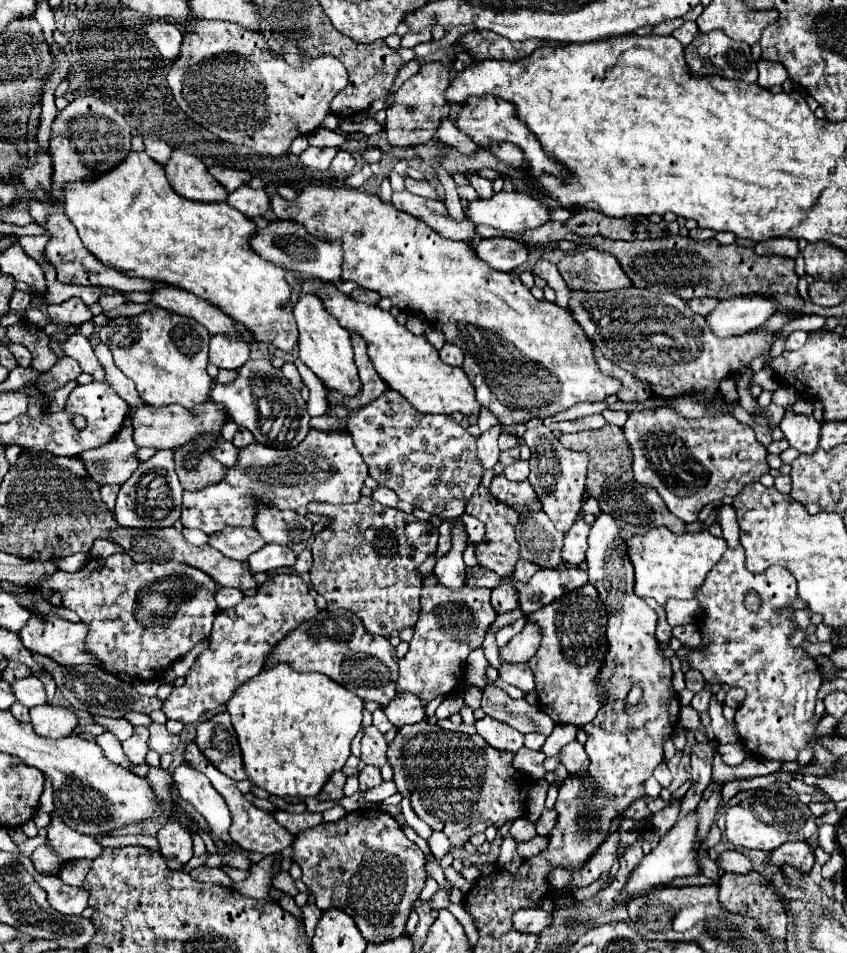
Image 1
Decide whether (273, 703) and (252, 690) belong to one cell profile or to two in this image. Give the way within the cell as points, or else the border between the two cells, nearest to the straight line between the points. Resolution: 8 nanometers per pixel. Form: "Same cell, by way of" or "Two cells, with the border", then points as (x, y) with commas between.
Same cell, by way of (264, 699)

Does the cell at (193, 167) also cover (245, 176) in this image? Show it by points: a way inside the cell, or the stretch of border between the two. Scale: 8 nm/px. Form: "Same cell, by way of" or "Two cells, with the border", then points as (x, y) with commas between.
Two cells, with the border (209, 167), (209, 173), (217, 181), (219, 181), (219, 183), (221, 183), (223, 187), (225, 187), (228, 193)

